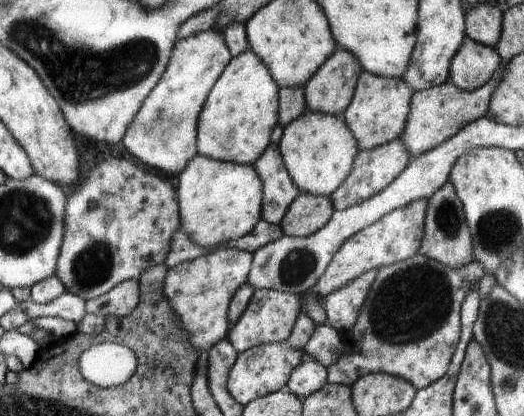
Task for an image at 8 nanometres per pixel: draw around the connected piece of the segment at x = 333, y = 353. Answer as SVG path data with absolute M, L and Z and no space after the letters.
M316 325L316 333L306 345L308 357L315 358L322 365L330 368L340 355L345 353L344 343L342 343L342 333L338 332L332 325Z

